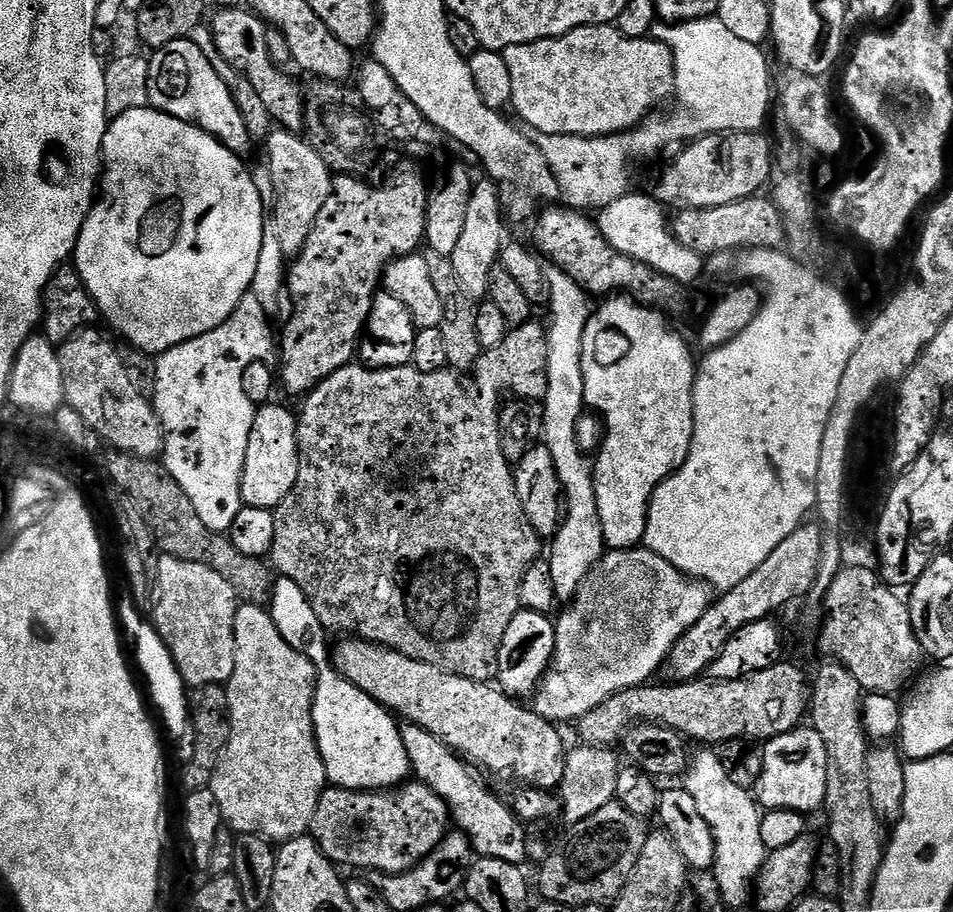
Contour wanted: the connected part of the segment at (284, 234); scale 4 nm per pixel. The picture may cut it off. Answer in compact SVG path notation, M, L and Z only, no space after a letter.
M273 130L268 134L266 147L268 176L272 179L272 192L276 195L274 224L280 230L285 253L295 254L304 247L304 239L312 229L316 215L320 213L322 197L332 189L333 177L328 165L303 135L287 130Z

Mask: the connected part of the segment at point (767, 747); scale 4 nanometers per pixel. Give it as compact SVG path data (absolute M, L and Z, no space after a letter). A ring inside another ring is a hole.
M801 726L792 731L774 736L763 745L764 761L758 767L756 786L754 795L764 810L786 809L788 811L810 814L814 811L823 809L824 799L826 798L826 774L828 773L828 759L826 758L826 742L822 742L822 734L811 726Z

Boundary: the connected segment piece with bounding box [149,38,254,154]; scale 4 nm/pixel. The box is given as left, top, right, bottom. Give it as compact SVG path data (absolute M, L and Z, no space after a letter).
M174 40L151 53L149 105L187 124L197 124L203 132L209 132L213 138L222 141L231 152L244 154L254 144L244 131L245 113L240 113L227 82L220 77L211 58L193 40Z

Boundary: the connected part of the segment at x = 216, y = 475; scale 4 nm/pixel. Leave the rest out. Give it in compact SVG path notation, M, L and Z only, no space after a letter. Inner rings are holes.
M249 294L240 299L240 305L233 310L230 314L230 318L222 322L214 330L210 330L198 338L190 338L190 342L182 342L170 350L159 353L159 355L155 357L157 382L150 399L156 409L156 417L160 419L160 425L164 427L162 463L164 469L174 478L174 482L178 482L178 486L182 486L186 498L190 498L190 506L194 506L198 518L202 518L202 522L206 522L206 526L211 532L227 533L229 529L231 529L234 518L238 518L240 509L244 504L244 499L240 493L242 470L246 466L246 446L250 446L250 430L254 426L257 405L252 404L250 398L246 398L246 393L242 391L242 370L246 370L246 366L250 366L250 362L254 362L255 360L267 361L269 359L268 355L270 355L271 352L273 355L274 328L272 332L271 326L268 325L268 320L270 320L269 313L264 312L258 299L256 299L254 295Z

